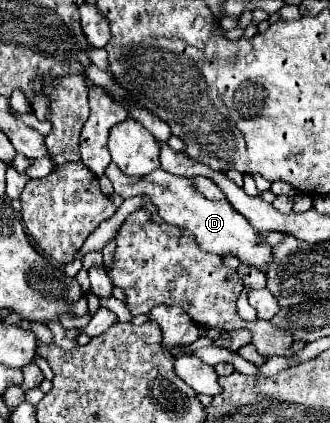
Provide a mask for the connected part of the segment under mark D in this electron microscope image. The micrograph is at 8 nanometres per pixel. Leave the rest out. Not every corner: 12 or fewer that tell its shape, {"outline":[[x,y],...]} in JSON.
{"outline":[[158,168],[106,170],[122,198],[148,194],[160,218],[216,256],[266,272],[272,246],[226,200]]}

